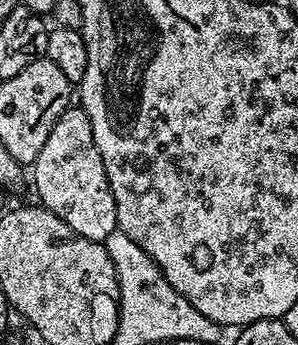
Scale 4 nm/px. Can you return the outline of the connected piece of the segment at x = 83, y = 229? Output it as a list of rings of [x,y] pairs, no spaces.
[[[78,105],[68,106],[58,117],[36,162],[30,167],[30,179],[36,186],[39,206],[62,217],[74,233],[95,243],[103,243],[116,226],[114,193],[106,177],[106,165],[102,165],[102,153],[94,145],[94,129],[90,129],[90,117]]]

